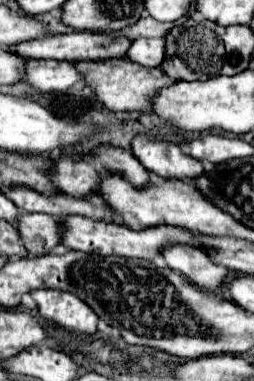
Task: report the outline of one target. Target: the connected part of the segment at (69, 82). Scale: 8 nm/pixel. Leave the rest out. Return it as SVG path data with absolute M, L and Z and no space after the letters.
M29 59L23 73L23 83L43 91L43 93L57 93L67 91L75 83L81 83L81 73L75 71L73 63L69 61L53 61L53 59Z

